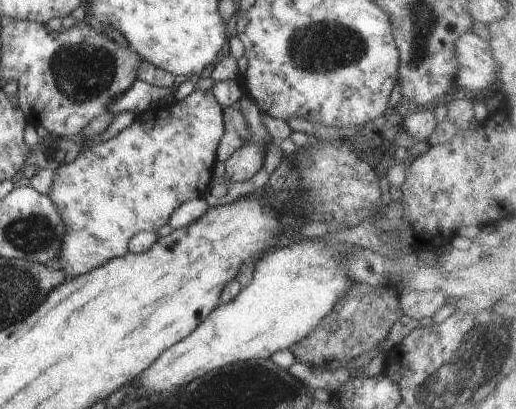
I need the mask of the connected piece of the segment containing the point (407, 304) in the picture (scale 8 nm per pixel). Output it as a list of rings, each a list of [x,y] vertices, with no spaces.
[[[441,290],[410,291],[399,293],[397,300],[401,314],[419,321],[423,317],[426,319],[432,317],[446,304],[447,297]]]

